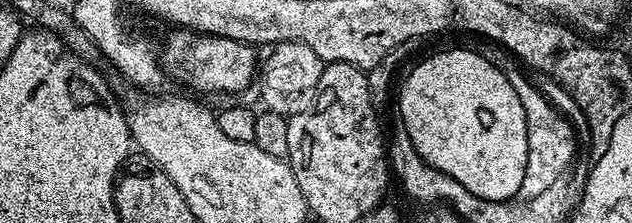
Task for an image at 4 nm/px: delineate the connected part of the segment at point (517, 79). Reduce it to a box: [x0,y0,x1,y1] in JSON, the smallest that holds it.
[492,49,574,201]

